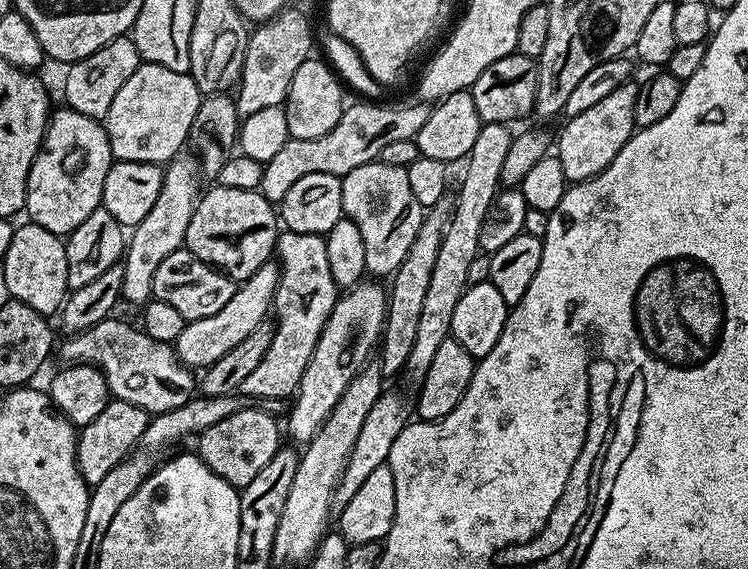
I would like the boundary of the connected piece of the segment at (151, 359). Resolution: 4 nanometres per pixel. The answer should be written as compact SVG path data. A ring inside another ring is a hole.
M109 318L90 326L84 332L78 332L67 337L68 341L64 345L59 345L58 354L68 364L95 364L108 383L108 391L115 399L122 402L130 402L150 414L165 412L166 410L178 410L194 396L194 380L192 384L193 369L187 364L183 364L178 358L175 347L166 342L158 342L150 338L139 327L127 324L124 320Z

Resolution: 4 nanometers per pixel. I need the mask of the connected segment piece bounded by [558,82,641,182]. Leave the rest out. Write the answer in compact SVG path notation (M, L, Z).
M636 82L618 86L618 90L606 94L602 102L590 106L590 110L582 110L582 114L573 116L567 121L568 125L560 132L558 157L568 182L589 180L590 177L606 170L610 162L614 162L618 150L626 146L626 142L632 137L636 128L634 106L638 102L640 89L641 85Z

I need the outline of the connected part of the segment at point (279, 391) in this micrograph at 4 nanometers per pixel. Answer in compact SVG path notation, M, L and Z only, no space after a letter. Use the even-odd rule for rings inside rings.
M281 231L276 241L275 255L278 257L280 266L280 281L274 301L276 333L270 342L270 350L266 350L266 358L262 358L262 362L258 362L256 369L247 376L246 382L242 382L240 387L243 395L253 396L259 400L262 398L284 400L295 393L296 387L302 382L306 362L310 362L310 354L314 354L314 346L318 346L322 326L326 326L326 318L330 318L332 307L335 306L338 299L338 285L334 282L334 274L330 274L330 261L326 259L324 236Z

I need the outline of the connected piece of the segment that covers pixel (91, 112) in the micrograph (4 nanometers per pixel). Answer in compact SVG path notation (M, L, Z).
M125 34L106 42L94 54L81 60L71 61L67 65L68 73L64 76L64 101L67 107L73 108L78 114L86 114L90 118L103 121L108 115L110 106L118 90L122 90L124 83L140 68L142 61L136 44L131 35Z

